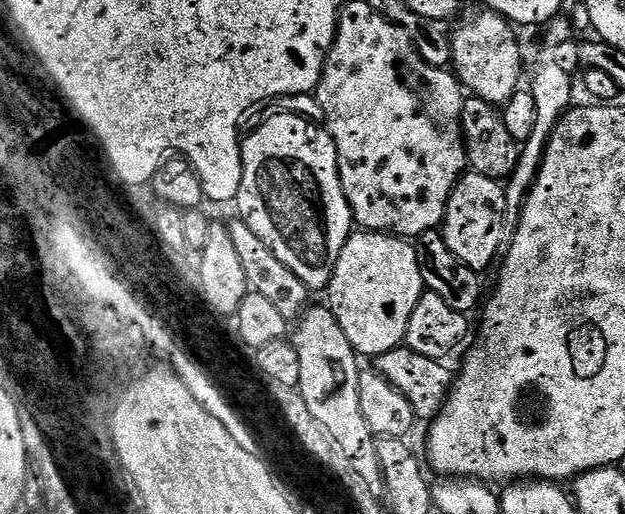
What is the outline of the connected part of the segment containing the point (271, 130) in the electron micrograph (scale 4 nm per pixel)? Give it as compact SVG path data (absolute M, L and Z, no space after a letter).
M276 111L273 114L273 117L266 118L249 137L247 134L243 138L240 154L242 155L244 174L242 175L242 187L238 187L234 208L240 212L237 214L248 224L250 231L254 231L254 235L258 235L258 239L262 239L262 243L266 243L266 247L270 247L270 251L274 251L274 255L278 255L278 259L282 259L282 263L286 263L286 267L290 267L290 271L298 279L302 279L302 283L309 291L316 291L316 289L324 291L327 290L330 279L334 275L334 267L338 263L338 255L342 255L342 247L346 247L349 237L354 232L352 208L348 206L348 200L342 191L342 183L340 182L336 144L331 135L328 134L327 128L321 127L317 122L307 121L304 117L299 117L293 113Z

